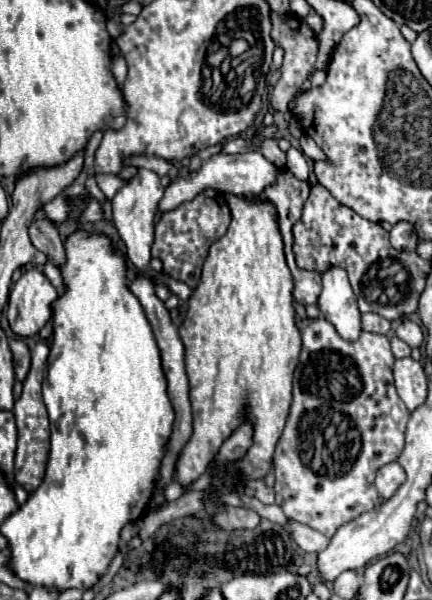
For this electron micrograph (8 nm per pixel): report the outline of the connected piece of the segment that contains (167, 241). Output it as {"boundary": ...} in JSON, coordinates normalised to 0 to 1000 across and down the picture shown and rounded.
{"boundary":[[[493,315],[465,318],[465,325],[456,325],[447,335],[428,335],[410,348],[382,352],[373,358],[368,372],[359,375],[359,402],[350,408],[350,425],[377,435],[377,452],[387,458],[451,482],[465,462],[475,425],[488,405],[502,402],[512,392],[521,392],[530,368],[535,368],[535,358],[530,358],[521,325]]]}

